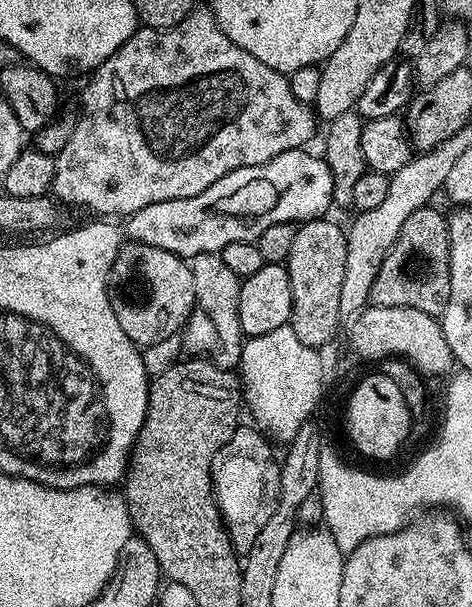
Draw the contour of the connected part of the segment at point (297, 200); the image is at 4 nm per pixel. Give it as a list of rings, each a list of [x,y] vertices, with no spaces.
[[[294,148],[288,152],[277,154],[264,164],[245,166],[241,170],[233,170],[225,174],[225,178],[217,178],[213,186],[201,190],[193,198],[177,198],[169,202],[153,202],[132,216],[122,221],[126,239],[140,244],[152,244],[161,250],[174,252],[176,256],[194,258],[201,254],[222,253],[225,246],[233,242],[255,242],[269,226],[278,224],[295,224],[305,220],[317,220],[324,215],[327,207],[333,204],[333,174],[329,170],[326,159],[314,156],[303,148]]]

